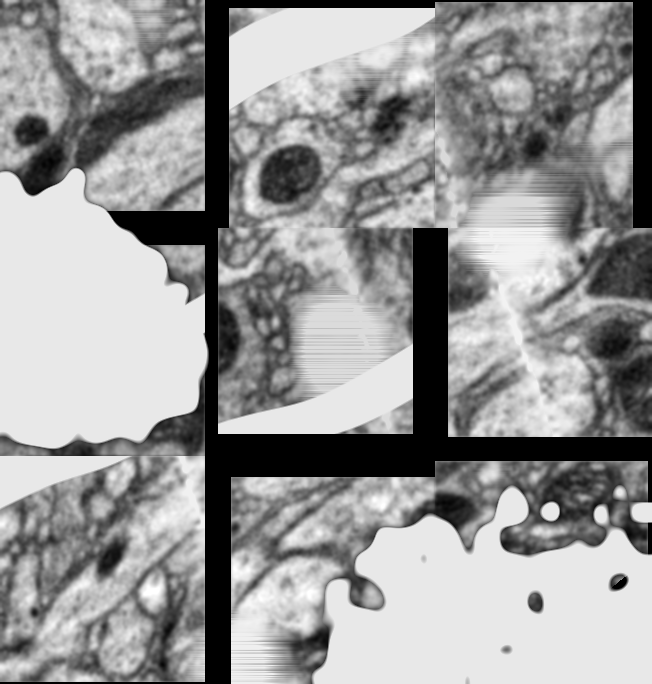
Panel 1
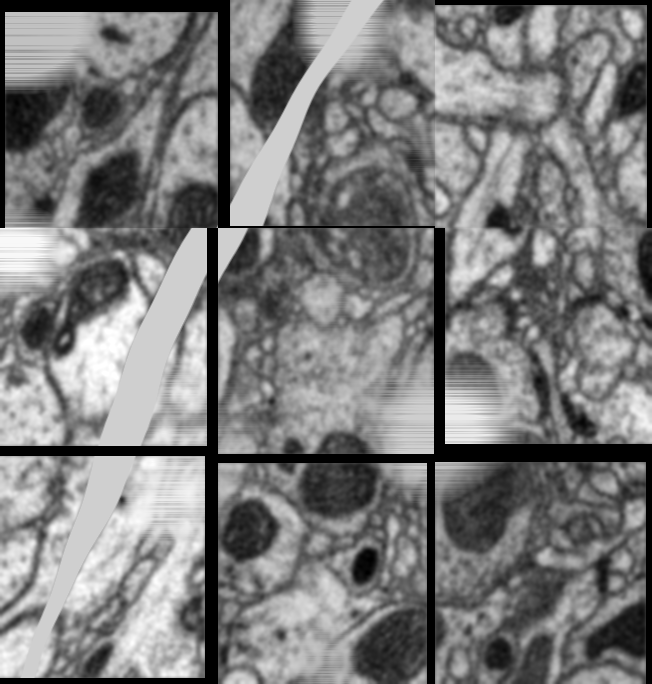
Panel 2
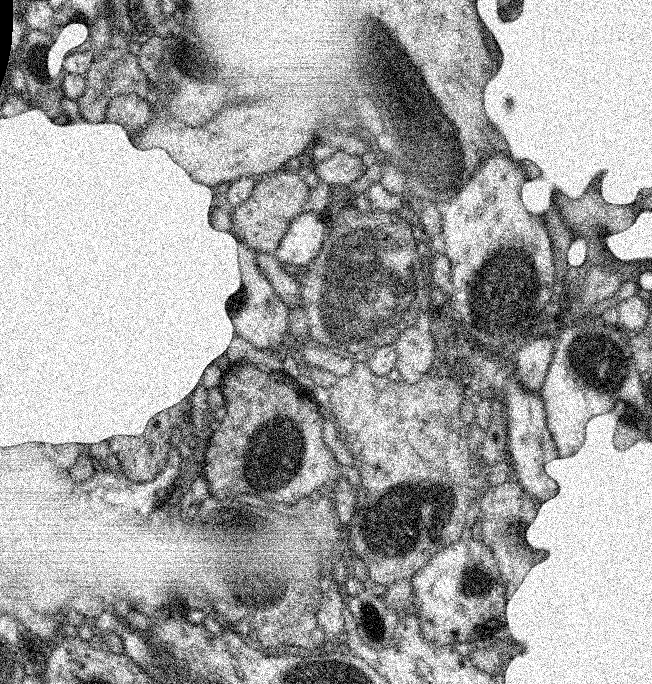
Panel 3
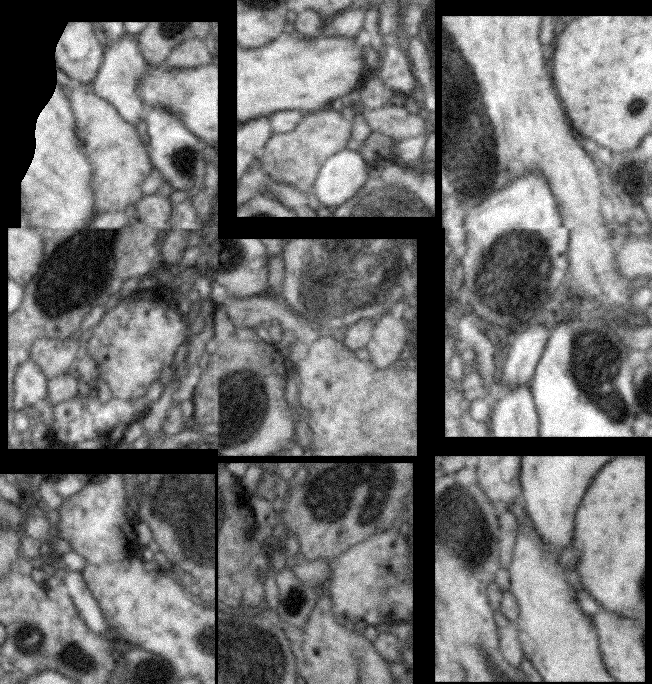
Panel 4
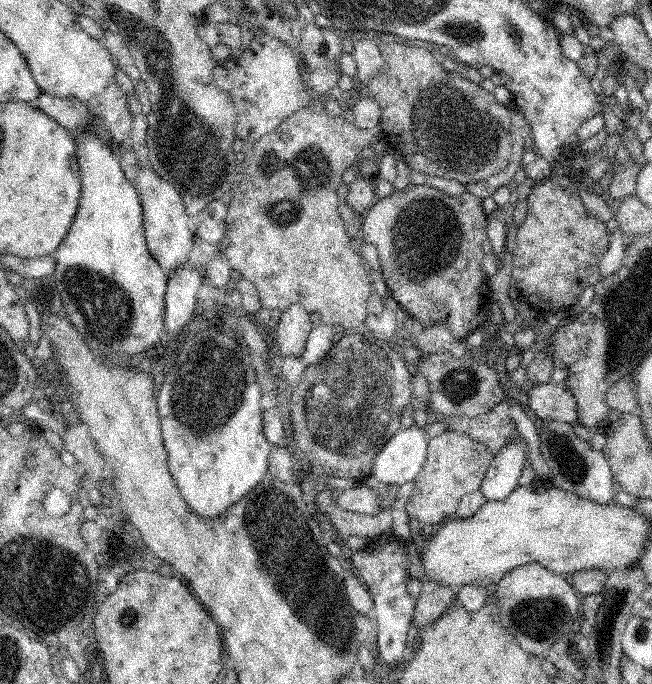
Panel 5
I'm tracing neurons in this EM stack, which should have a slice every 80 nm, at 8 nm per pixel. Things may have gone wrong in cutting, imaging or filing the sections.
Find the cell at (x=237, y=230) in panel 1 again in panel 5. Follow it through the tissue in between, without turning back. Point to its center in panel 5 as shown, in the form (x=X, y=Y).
(x=651, y=190)

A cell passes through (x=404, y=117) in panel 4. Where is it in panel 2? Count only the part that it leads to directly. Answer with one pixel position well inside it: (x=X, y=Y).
(x=396, y=101)

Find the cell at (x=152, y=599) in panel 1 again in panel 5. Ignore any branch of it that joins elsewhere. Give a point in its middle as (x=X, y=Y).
(x=401, y=459)

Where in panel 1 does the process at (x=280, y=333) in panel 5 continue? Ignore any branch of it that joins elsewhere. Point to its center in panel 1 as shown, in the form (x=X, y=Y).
(x=512, y=91)

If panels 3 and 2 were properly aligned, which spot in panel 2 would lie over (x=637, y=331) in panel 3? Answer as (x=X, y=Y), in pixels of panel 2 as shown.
(x=59, y=264)

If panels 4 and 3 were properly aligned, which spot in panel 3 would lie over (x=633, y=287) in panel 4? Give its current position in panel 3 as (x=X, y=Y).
(x=626, y=294)

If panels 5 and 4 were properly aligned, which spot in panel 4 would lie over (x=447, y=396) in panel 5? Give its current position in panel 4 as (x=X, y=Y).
(x=253, y=248)

